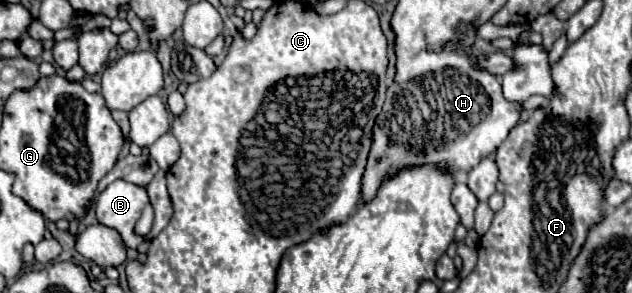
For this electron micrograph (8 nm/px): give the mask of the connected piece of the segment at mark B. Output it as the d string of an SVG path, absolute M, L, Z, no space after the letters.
M115 180L95 198L97 220L107 228L117 230L127 248L137 248L143 242L143 236L133 232L147 202L145 188L125 180Z

